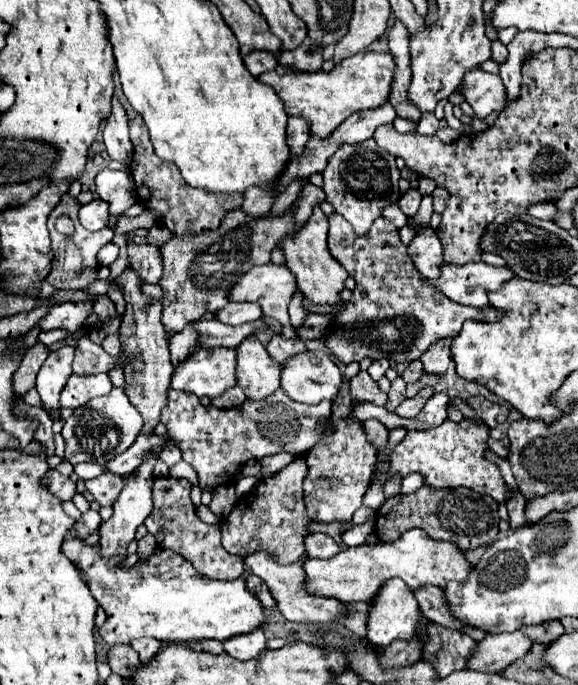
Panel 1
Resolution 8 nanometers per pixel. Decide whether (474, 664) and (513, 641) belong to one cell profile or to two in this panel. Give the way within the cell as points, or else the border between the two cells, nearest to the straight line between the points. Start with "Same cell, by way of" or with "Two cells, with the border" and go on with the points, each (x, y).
Same cell, by way of (511, 641)

